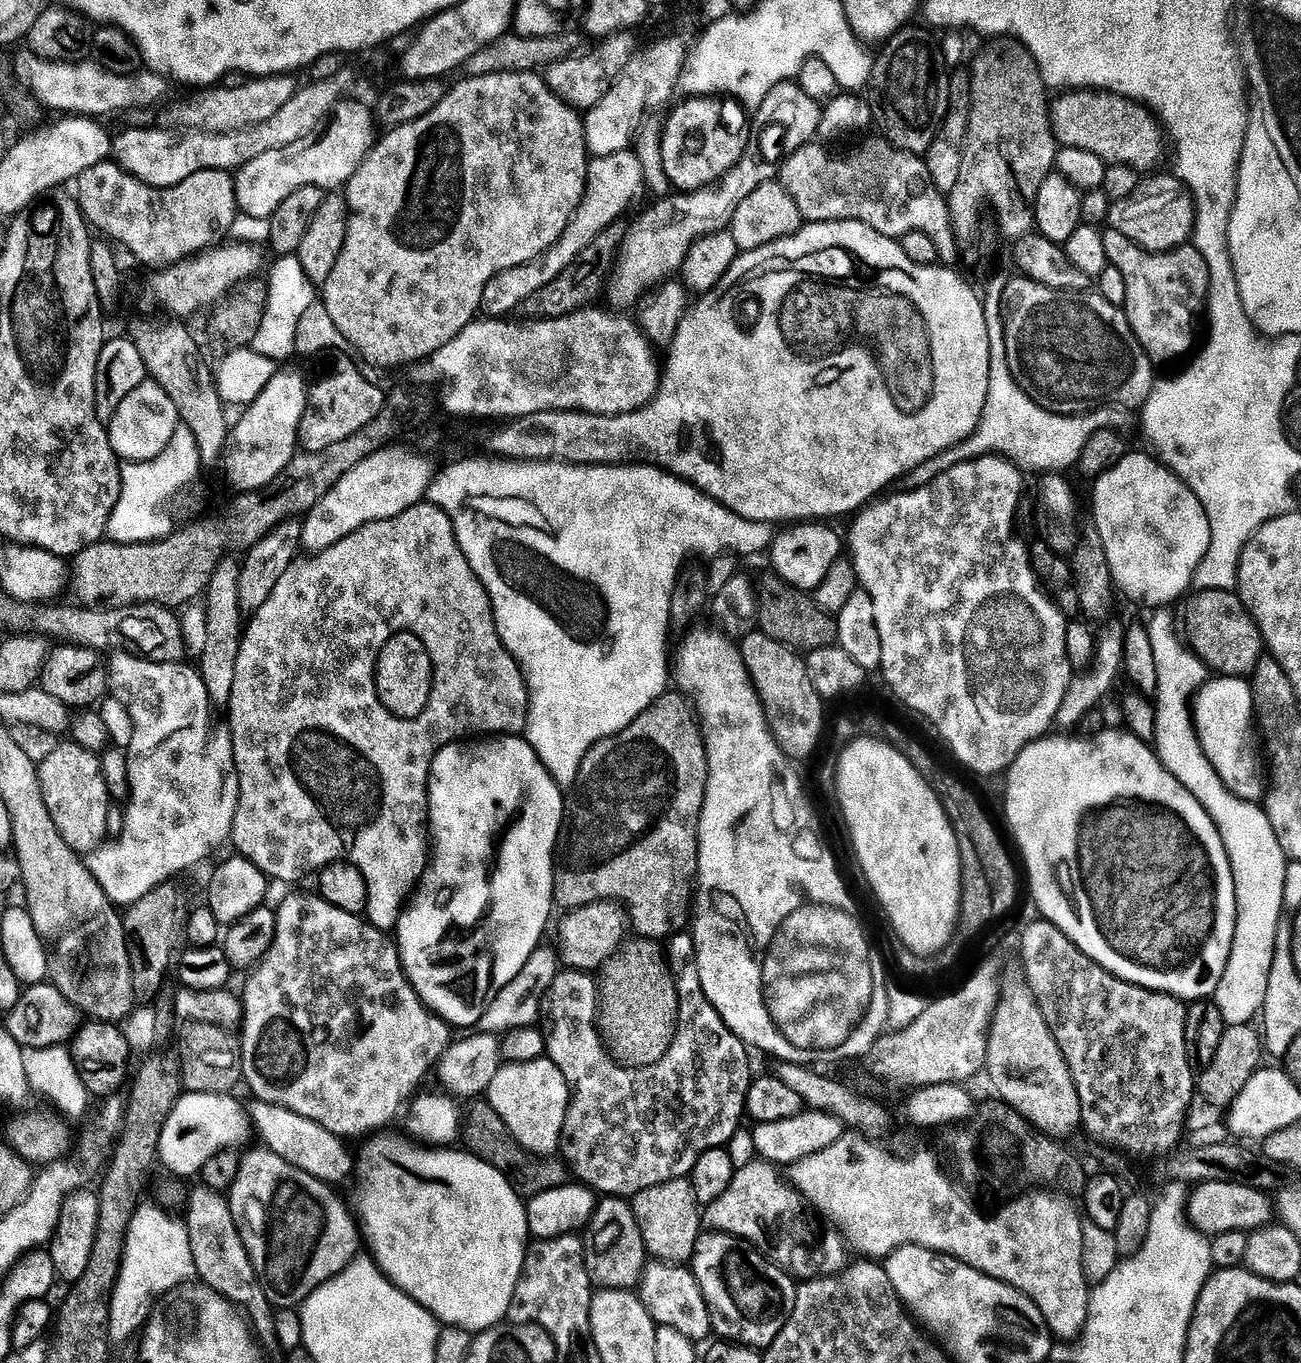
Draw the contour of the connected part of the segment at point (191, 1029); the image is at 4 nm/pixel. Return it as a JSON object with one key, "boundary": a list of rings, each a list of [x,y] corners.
{"boundary":[[[188,1022],[180,1032],[180,1082],[184,1092],[198,1094],[218,1094],[219,1096],[231,1093],[236,1083],[241,1083],[244,1075],[244,1054],[242,1044],[236,1040],[231,1031],[209,1024]]]}

